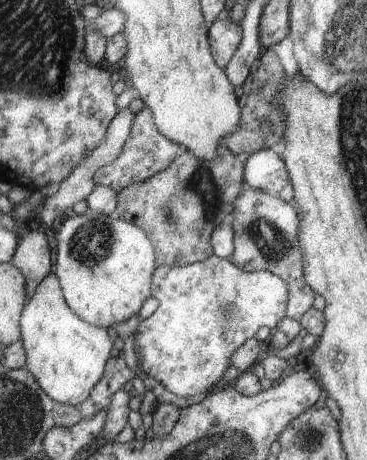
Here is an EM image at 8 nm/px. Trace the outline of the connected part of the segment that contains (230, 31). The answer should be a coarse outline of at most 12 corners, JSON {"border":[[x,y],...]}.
{"border":[[217,20],[211,26],[213,58],[223,70],[243,44],[243,24]]}

